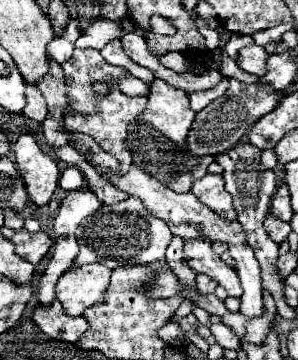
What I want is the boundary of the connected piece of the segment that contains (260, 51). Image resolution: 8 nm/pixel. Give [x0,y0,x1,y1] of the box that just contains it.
[239,46,269,76]

